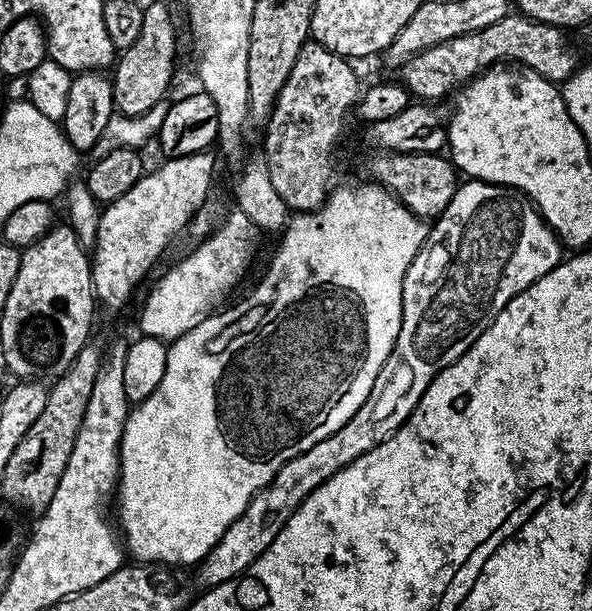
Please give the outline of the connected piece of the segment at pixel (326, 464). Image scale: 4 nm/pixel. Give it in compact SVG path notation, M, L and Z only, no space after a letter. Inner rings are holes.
M465 179L457 187L454 198L450 198L446 210L442 210L442 214L435 217L433 224L436 225L428 228L424 244L406 270L406 278L402 282L402 326L398 330L392 353L386 358L378 378L374 378L374 386L366 402L358 406L358 410L350 418L350 422L346 422L346 426L322 438L318 446L310 446L310 450L290 458L290 462L286 462L282 470L274 474L268 485L261 492L254 494L243 514L234 522L230 522L226 534L222 534L222 538L212 547L210 554L206 554L206 558L200 561L195 569L197 572L196 576L194 572L194 580L201 589L207 590L232 580L235 576L241 576L266 550L266 546L270 546L270 542L278 538L278 530L282 530L282 526L290 522L290 514L298 510L298 506L308 495L318 490L318 486L322 486L326 478L334 478L338 470L350 466L354 458L362 458L362 454L374 450L374 446L378 446L387 436L397 432L408 420L414 406L418 406L426 386L430 386L432 379L443 368L462 358L462 354L466 354L470 346L474 346L474 342L484 333L486 326L490 326L490 322L498 318L498 314L504 309L506 302L510 302L510 298L538 282L538 278L550 274L550 270L560 265L562 259L560 238L541 218L540 209L523 195L485 180Z

